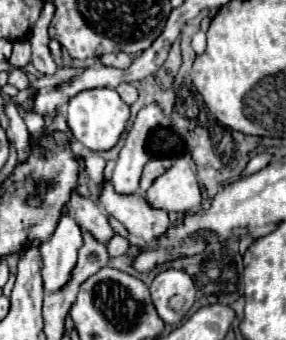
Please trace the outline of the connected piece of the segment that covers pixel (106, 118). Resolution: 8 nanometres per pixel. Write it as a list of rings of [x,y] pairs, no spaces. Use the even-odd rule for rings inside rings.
[[[94,88],[94,90],[78,92],[76,96],[72,96],[68,100],[66,118],[68,118],[68,126],[74,134],[74,138],[78,142],[82,142],[90,150],[102,152],[102,150],[110,150],[112,146],[116,146],[116,142],[118,142],[120,134],[124,132],[126,122],[130,118],[130,106],[124,104],[124,100],[118,96],[118,92],[114,88]]]

